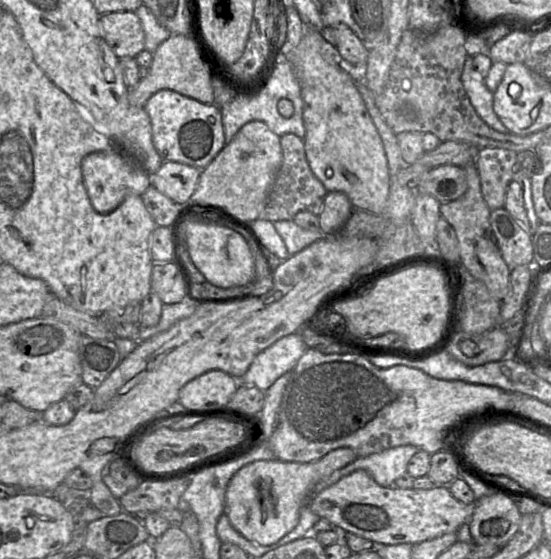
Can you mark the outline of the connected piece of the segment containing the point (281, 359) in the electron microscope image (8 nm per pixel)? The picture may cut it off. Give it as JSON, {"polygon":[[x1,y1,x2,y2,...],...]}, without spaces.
{"polygon":[[300,333,287,335,273,345,259,353,251,363,247,372,240,378,239,383,247,386,255,386,263,391,269,389,272,384,286,372,291,371,308,347,304,343]]}

